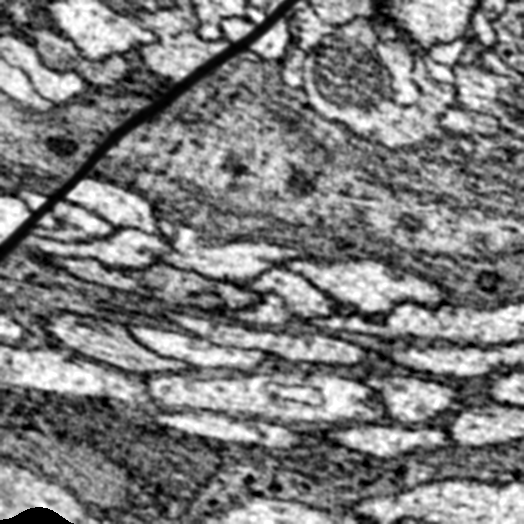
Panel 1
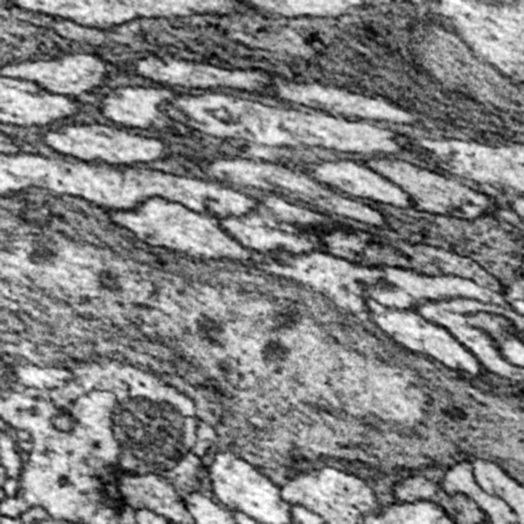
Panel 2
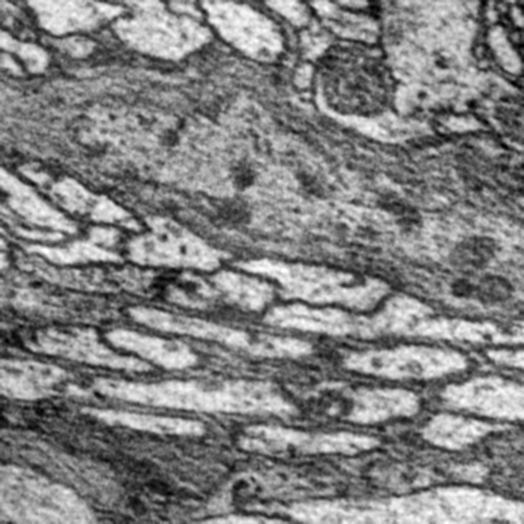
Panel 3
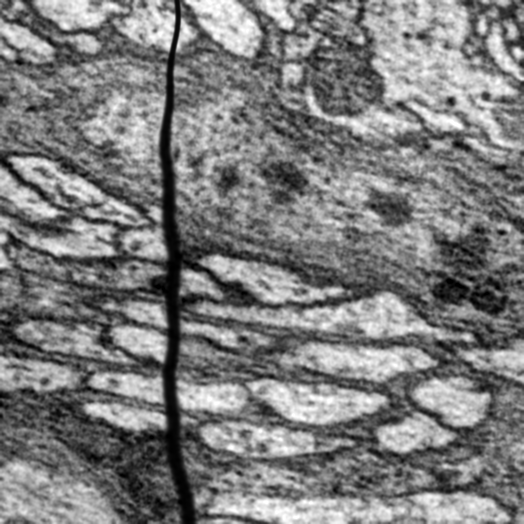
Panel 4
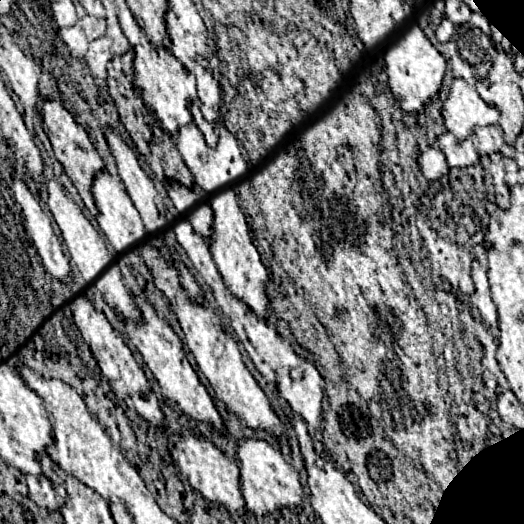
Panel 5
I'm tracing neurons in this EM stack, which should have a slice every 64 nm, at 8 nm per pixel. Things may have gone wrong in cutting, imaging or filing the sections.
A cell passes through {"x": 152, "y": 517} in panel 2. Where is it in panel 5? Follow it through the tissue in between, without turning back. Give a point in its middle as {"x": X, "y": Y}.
{"x": 514, "y": 175}

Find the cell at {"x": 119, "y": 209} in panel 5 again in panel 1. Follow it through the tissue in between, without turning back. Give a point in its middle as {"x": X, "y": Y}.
{"x": 199, "y": 354}

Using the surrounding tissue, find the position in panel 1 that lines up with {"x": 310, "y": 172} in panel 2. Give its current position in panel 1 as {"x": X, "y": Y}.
{"x": 220, "y": 352}

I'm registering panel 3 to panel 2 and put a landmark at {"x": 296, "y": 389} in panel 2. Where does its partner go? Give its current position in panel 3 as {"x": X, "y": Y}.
{"x": 215, "y": 139}

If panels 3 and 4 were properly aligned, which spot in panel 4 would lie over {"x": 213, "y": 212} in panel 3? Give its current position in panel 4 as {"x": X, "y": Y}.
{"x": 194, "y": 213}

